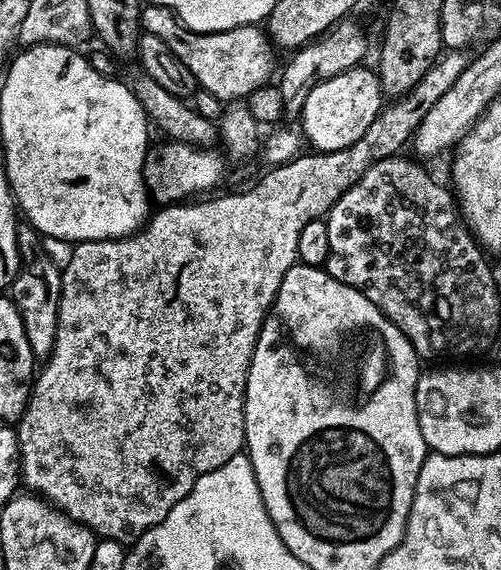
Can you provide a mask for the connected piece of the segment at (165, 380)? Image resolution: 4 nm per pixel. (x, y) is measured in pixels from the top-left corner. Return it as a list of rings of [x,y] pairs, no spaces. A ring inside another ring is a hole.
[[[460,52],[445,53],[428,69],[426,76],[422,76],[422,80],[411,92],[385,105],[374,124],[370,124],[370,128],[362,132],[362,137],[346,148],[304,152],[288,162],[273,165],[269,174],[262,175],[249,190],[244,190],[241,194],[224,194],[221,198],[205,197],[191,204],[165,205],[157,214],[155,211],[147,219],[143,228],[127,238],[75,243],[70,264],[62,268],[60,276],[58,328],[54,348],[43,363],[44,371],[35,375],[32,393],[28,395],[28,407],[24,409],[24,415],[20,417],[16,430],[16,441],[20,444],[20,473],[23,485],[57,506],[63,514],[68,514],[76,522],[90,527],[93,534],[100,538],[113,538],[115,542],[127,543],[161,522],[170,512],[170,508],[174,508],[178,500],[185,498],[198,479],[206,476],[206,472],[222,468],[222,464],[226,464],[230,456],[241,453],[245,449],[244,393],[248,369],[264,317],[268,315],[268,310],[276,299],[282,276],[286,276],[291,266],[297,265],[298,236],[302,233],[302,228],[306,228],[310,220],[324,218],[329,208],[350,188],[354,188],[354,184],[358,184],[358,180],[362,180],[362,176],[366,176],[368,169],[378,164],[378,160],[397,157],[403,151],[400,149],[407,142],[409,145],[413,141],[417,128],[422,124],[422,120],[426,120],[426,112],[430,112],[430,108],[434,108],[434,104],[442,100],[442,95],[450,88],[450,84],[454,84],[454,80],[458,80],[458,76],[462,76],[462,72],[467,68],[469,59],[463,58],[464,56]]]

